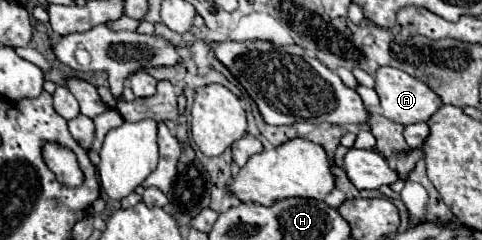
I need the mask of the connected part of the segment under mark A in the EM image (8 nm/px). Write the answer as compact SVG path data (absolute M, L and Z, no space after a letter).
M383 66L383 68L377 70L377 74L375 74L375 92L379 94L379 100L381 100L381 110L383 110L381 114L387 120L403 124L403 126L415 124L415 122L427 122L441 108L439 96L429 86L425 86L417 78L409 76L407 72L391 68L391 66Z

